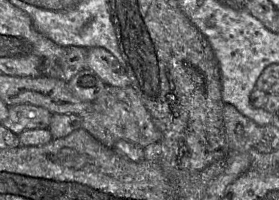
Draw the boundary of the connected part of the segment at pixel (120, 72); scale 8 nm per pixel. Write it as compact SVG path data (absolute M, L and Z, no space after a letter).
M93 47L88 49L87 68L96 73L106 85L115 87L131 86L125 68L105 48Z

